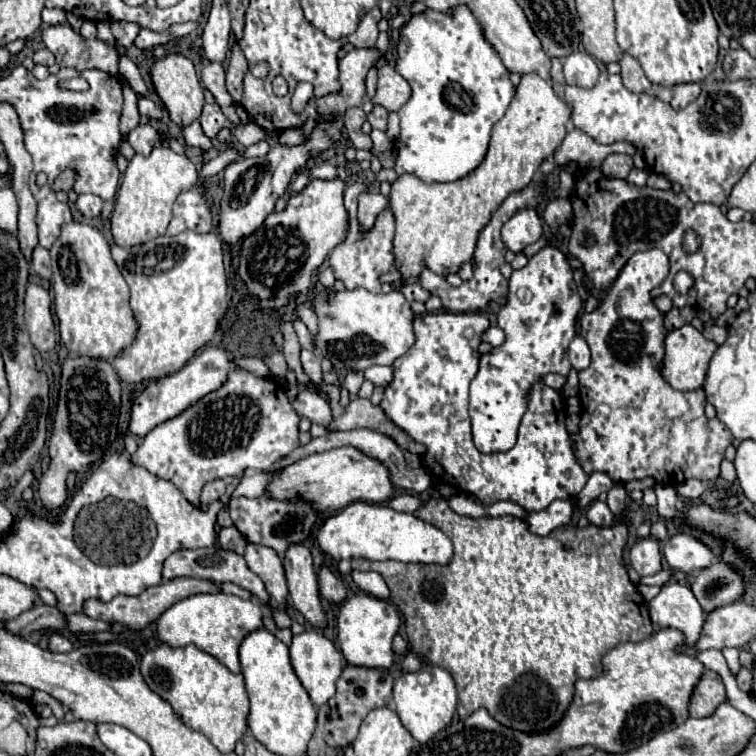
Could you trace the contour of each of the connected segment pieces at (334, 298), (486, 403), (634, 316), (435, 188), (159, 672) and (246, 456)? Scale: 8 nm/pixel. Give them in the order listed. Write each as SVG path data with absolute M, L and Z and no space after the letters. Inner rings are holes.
M362 287L344 291L324 289L314 297L314 313L318 317L314 353L326 357L336 371L364 371L372 365L392 365L414 343L414 313L400 291L376 295Z
M546 245L528 259L524 269L512 273L506 305L498 311L498 327L504 329L506 343L490 355L482 355L478 375L470 383L472 437L480 453L512 449L530 385L546 373L570 373L572 367L566 351L576 335L576 317L580 311L582 299L572 277L572 267L556 247Z
M660 249L634 253L620 275L610 283L592 313L580 315L580 335L586 339L592 361L590 367L580 371L580 405L582 421L580 431L572 435L576 443L576 457L584 471L604 471L618 483L654 477L664 485L680 485L684 479L696 477L700 481L714 481L720 475L720 461L732 443L732 433L718 419L704 415L704 391L676 391L660 377L660 359L664 357L664 325L662 313L656 309L650 291L668 277L668 257Z
M526 73L506 115L492 127L484 161L472 173L452 183L420 183L416 177L400 175L392 183L388 205L396 219L394 265L402 273L394 287L404 281L418 281L422 261L442 277L456 273L462 263L470 261L478 233L492 213L510 193L528 187L542 161L556 153L570 127L570 115L572 109L554 93L550 81Z
M160 645L150 649L140 663L140 671L164 701L168 701L174 713L192 729L202 731L214 747L222 753L232 753L236 741L244 737L248 731L248 693L244 685L242 673L232 673L224 667L216 657L200 651L194 645L172 649L168 645Z
M234 369L220 389L198 399L180 415L156 425L140 441L130 461L156 477L172 481L198 507L200 489L206 481L236 477L248 467L266 471L278 459L290 455L300 445L298 421L300 417L292 411L280 383L256 377L244 369Z

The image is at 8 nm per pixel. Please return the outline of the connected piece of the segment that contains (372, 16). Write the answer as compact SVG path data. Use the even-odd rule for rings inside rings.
M374 7L372 11L368 11L362 19L360 19L360 25L356 29L356 33L352 37L348 37L348 41L352 39L352 45L362 49L362 47L372 47L376 37L378 37L378 27L376 23L380 21L380 9Z

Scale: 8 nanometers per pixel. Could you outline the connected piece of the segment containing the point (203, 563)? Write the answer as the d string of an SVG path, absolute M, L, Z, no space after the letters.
M208 547L208 549L182 549L182 551L176 551L172 553L166 561L164 561L164 571L162 571L162 577L164 579L174 579L174 577L194 577L194 579L208 579L208 581L214 581L214 583L222 583L222 571L230 571L232 577L230 581L236 583L238 587L250 591L252 595L258 597L258 601L266 607L270 603L270 595L264 587L264 581L252 573L244 561L242 555L234 553L234 551L224 551L222 547L216 547L216 553L214 553L214 547Z

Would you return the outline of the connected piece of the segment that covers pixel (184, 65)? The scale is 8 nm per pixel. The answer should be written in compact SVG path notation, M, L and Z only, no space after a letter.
M170 53L166 57L160 57L150 67L150 77L152 77L152 85L158 93L158 97L162 99L172 123L176 123L178 127L186 127L200 117L200 111L204 105L204 93L202 93L200 79L198 79L196 69L190 59L186 59L180 53Z

